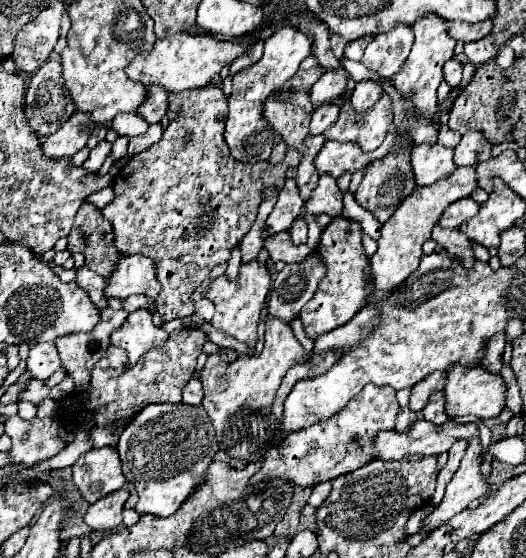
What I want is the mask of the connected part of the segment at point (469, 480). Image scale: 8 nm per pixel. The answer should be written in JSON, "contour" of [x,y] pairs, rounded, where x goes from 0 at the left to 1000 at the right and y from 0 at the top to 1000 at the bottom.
{"contour":[[[905,783],[905,790],[890,790],[878,833],[852,866],[840,901],[829,905],[814,927],[806,927],[802,948],[795,955],[814,959],[825,944],[837,944],[844,934],[882,916],[894,898],[913,894],[928,880],[928,866],[913,851],[913,826],[909,826],[913,812],[916,812],[913,783]]]}

